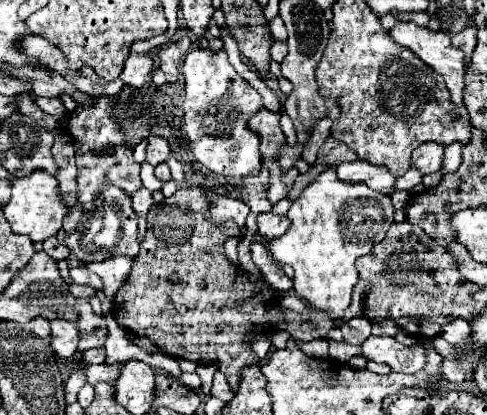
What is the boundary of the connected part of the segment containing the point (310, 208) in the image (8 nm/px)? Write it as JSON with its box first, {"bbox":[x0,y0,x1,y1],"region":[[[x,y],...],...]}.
{"bbox":[267,166,393,320],"region":[[[327,166],[303,192],[301,196],[291,204],[287,218],[291,220],[289,230],[267,242],[267,250],[271,252],[273,260],[277,262],[287,262],[295,270],[295,292],[299,298],[305,298],[309,304],[313,304],[319,310],[327,310],[331,318],[339,320],[343,318],[345,310],[351,304],[353,296],[353,286],[359,282],[357,270],[355,270],[355,260],[363,254],[367,254],[373,244],[381,242],[393,224],[393,204],[387,194],[377,194],[371,190],[367,184],[353,184],[353,182],[343,182],[337,178],[337,172],[333,166]]]}

